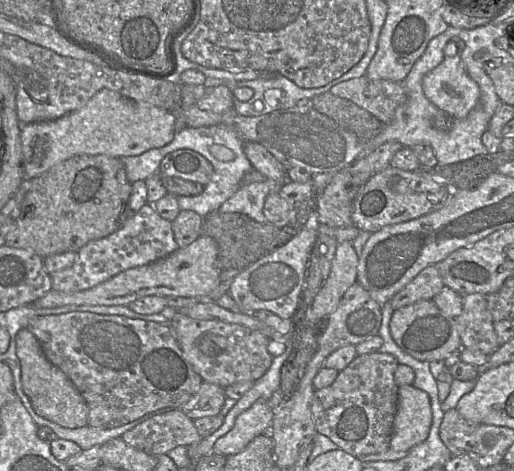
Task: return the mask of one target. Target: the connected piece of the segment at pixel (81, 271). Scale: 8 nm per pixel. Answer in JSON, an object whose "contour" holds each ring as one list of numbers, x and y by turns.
{"contour":[[147,202,127,219,120,229,81,247,76,252,76,260,71,267,51,274,52,290,61,292,88,290,122,271,162,259,178,248,172,231,172,222,162,218,154,205]]}

